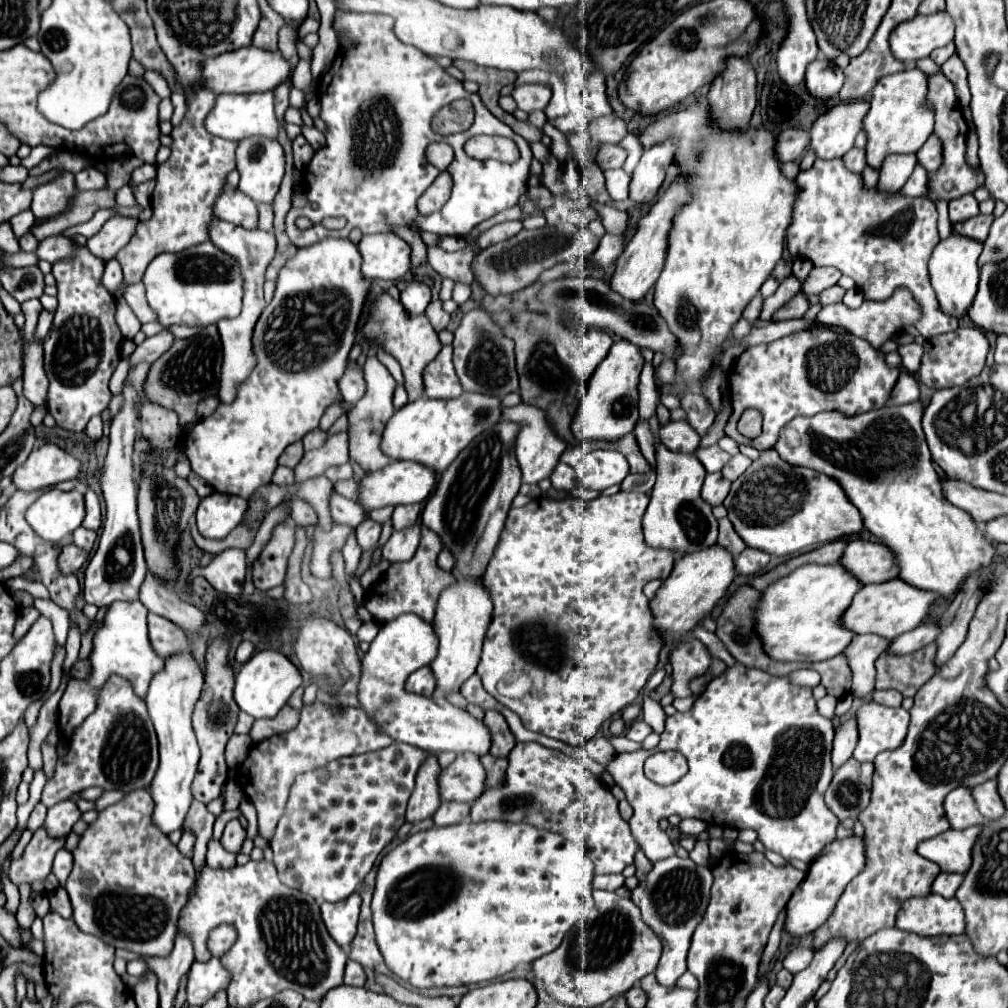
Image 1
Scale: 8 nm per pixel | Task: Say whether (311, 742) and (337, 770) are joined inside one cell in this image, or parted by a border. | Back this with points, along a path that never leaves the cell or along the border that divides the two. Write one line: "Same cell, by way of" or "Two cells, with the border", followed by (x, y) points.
Two cells, with the border (278, 823), (285, 811), (291, 786), (300, 775), (317, 768), (322, 768), (339, 758), (382, 750), (390, 746), (394, 741)

